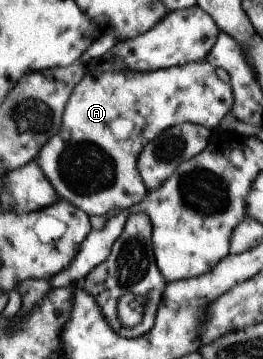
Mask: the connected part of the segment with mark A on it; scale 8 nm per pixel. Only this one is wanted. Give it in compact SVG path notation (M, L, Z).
M205 59L189 62L185 65L171 66L170 68L160 69L149 73L130 72L127 70L112 71L109 68L106 68L103 73L86 73L86 75L82 77L82 80L77 85L74 85L70 96L67 98L58 132L53 134L42 145L42 148L38 151L36 157L34 157L34 161L42 175L44 175L44 178L49 182L49 185L52 187L52 190L55 192L58 199L68 201L71 205L74 205L77 209L86 213L86 216L106 215L106 213L110 213L113 209L119 209L119 211L124 210L125 208L137 205L147 193L147 190L142 184L140 175L136 170L138 153L142 151L142 147L145 148L146 145L162 131L165 131L171 126L182 124L183 122L197 124L210 131L217 129L220 120L230 113L232 105L233 96L231 88L228 84L222 83L222 81L218 79L215 69L212 68L212 65L209 65Z

